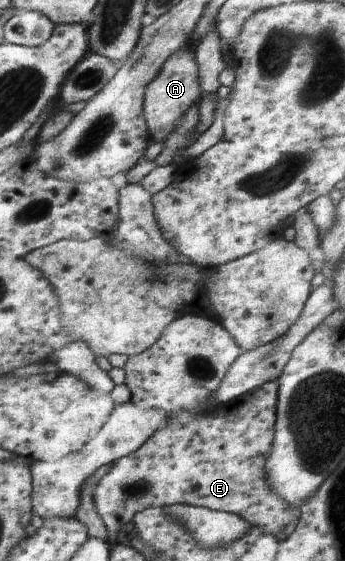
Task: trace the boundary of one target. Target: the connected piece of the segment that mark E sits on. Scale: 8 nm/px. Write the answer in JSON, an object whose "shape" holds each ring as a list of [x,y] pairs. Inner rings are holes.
{"shape":[[[278,379],[269,380],[249,393],[245,393],[229,404],[209,407],[205,414],[179,427],[165,426],[158,429],[132,454],[111,464],[109,471],[92,489],[95,509],[107,528],[109,543],[117,543],[116,533],[127,527],[143,509],[168,508],[187,504],[219,510],[238,515],[253,528],[272,535],[278,543],[287,539],[300,518],[299,508],[288,508],[288,503],[267,483],[266,461],[272,452],[276,409],[278,402]]]}

